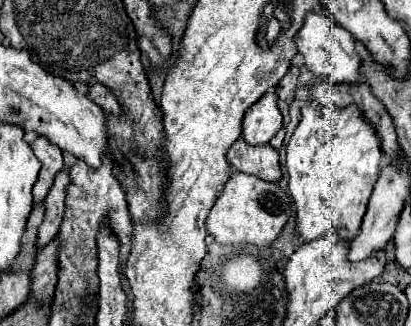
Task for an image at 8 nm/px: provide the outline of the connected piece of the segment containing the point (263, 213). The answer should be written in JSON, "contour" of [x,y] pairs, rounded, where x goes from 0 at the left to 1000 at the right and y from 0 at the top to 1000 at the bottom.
{"contour":[[[567,531],[523,610],[523,629],[504,666],[504,709],[538,752],[606,745],[620,758],[650,758],[684,721],[708,653],[708,598],[693,592],[674,561],[655,561],[601,531]]]}

